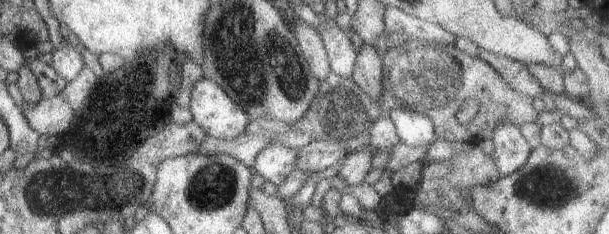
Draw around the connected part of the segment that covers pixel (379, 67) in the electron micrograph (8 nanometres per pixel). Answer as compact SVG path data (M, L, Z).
M364 44L356 54L350 80L369 98L371 102L379 102L382 80L385 78L385 65L388 59L379 57L375 48Z

